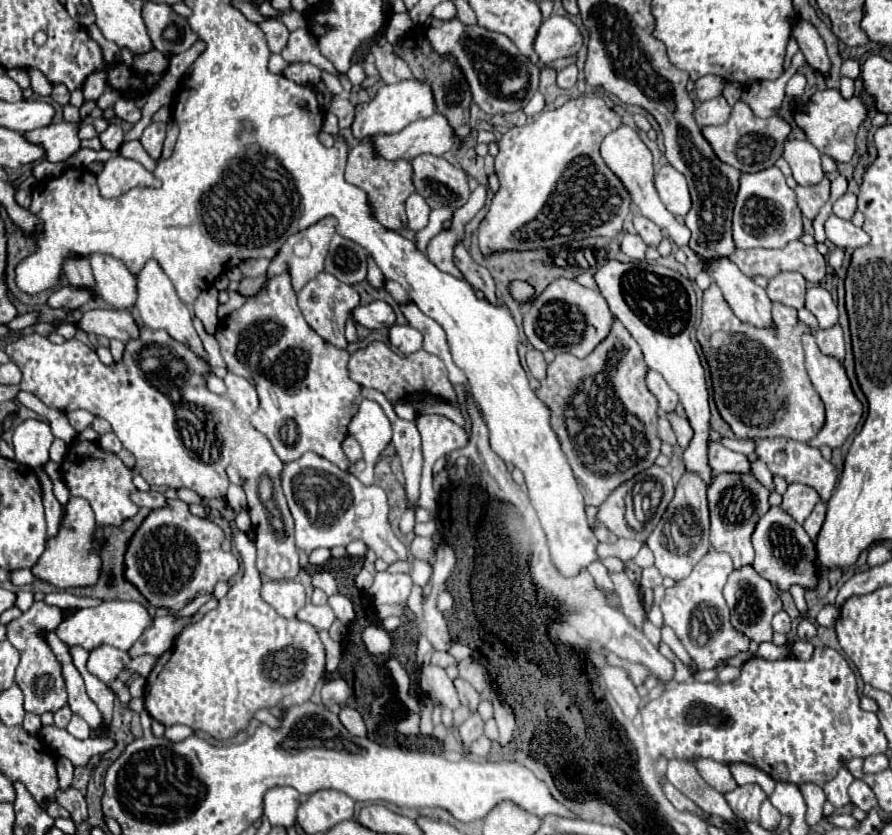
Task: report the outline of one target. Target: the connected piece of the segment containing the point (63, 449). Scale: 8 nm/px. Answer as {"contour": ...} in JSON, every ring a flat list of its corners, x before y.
{"contour":[[55,440,53,446,51,446,51,460,61,464,63,458,65,458,65,454,67,454,67,444,63,440]]}

